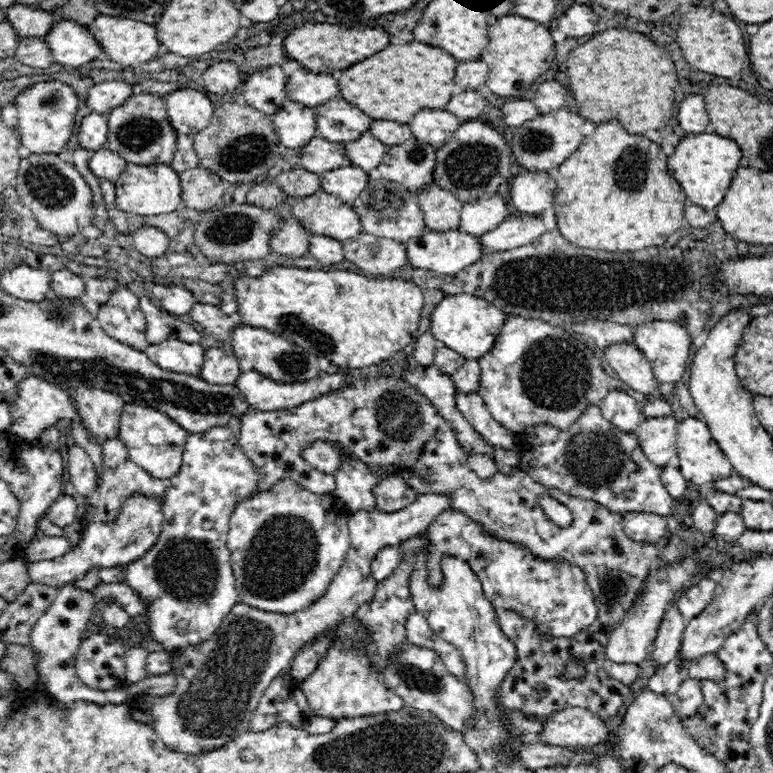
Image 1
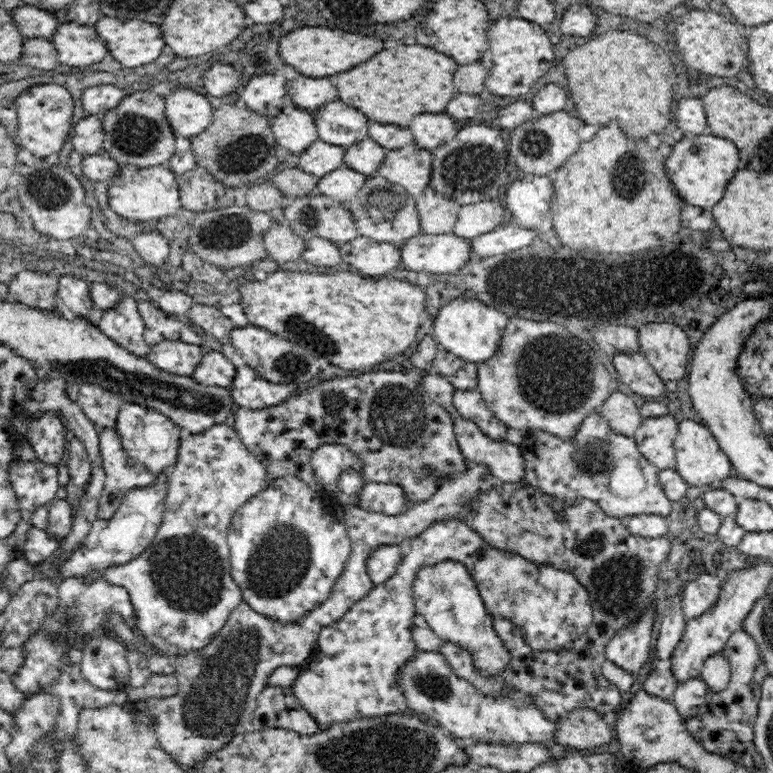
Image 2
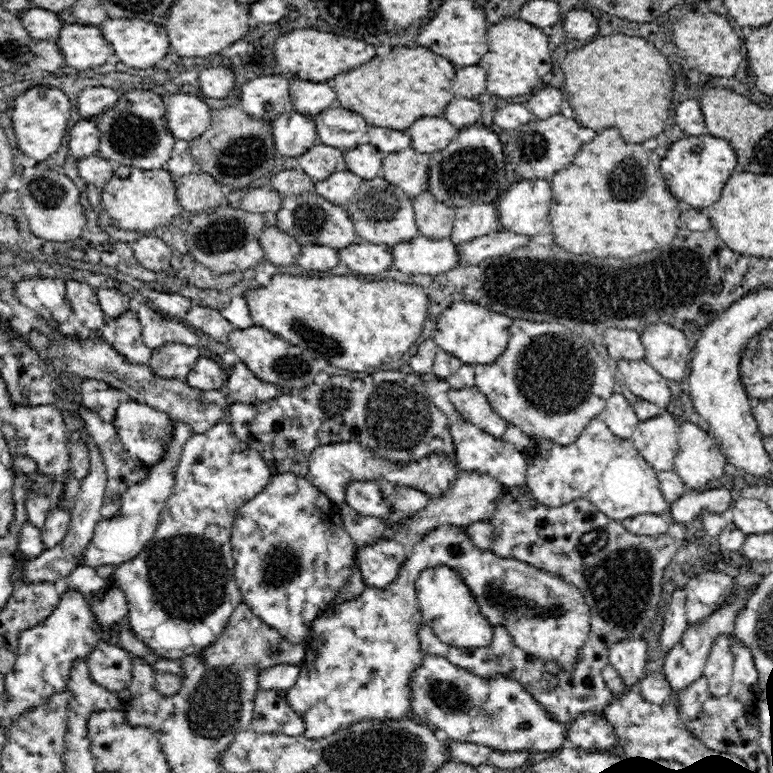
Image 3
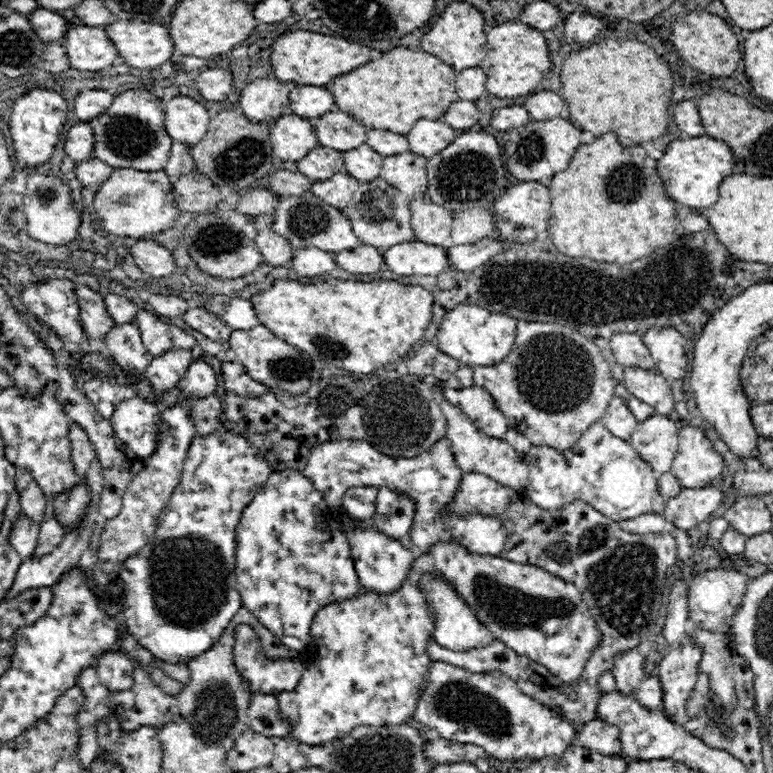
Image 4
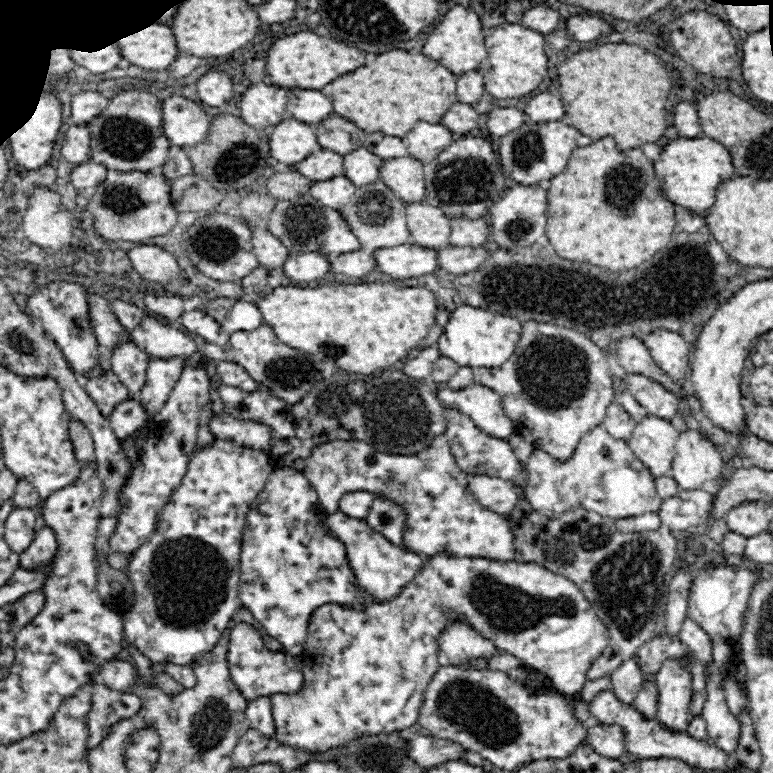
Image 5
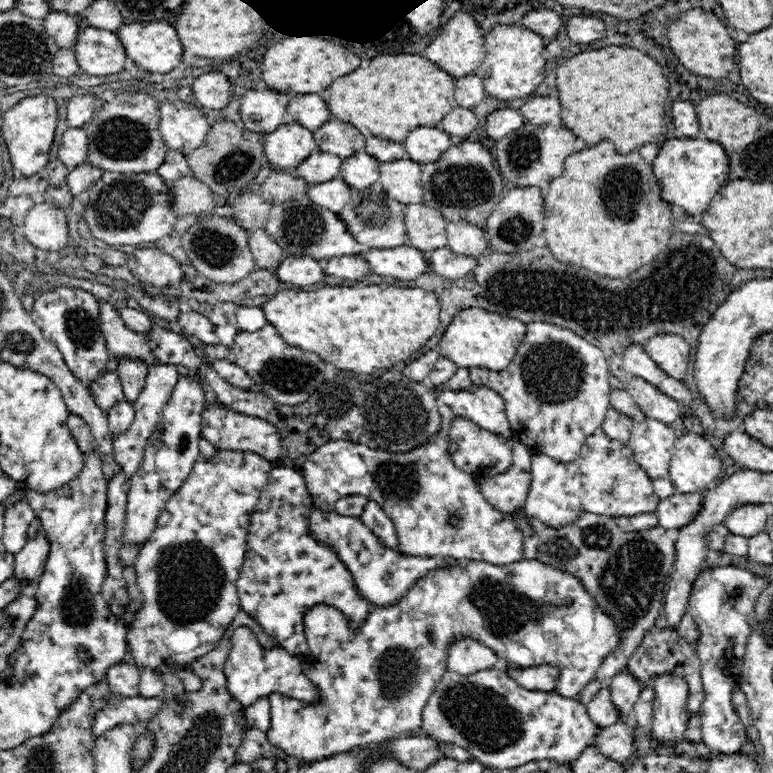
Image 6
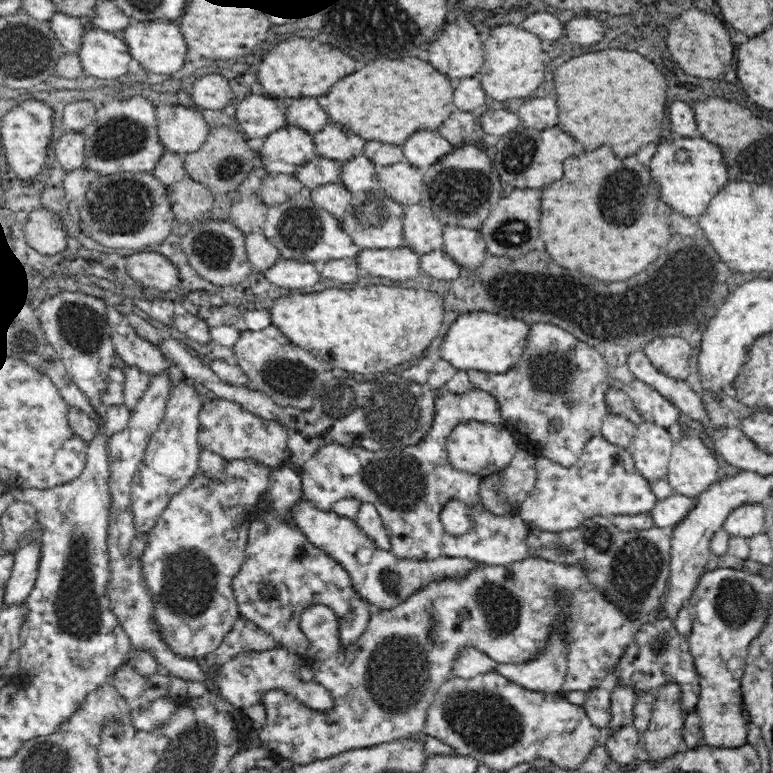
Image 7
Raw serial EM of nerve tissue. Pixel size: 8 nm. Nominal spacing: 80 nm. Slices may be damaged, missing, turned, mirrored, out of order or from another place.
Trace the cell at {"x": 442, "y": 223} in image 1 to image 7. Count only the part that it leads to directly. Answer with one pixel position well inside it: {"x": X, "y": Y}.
{"x": 423, "y": 232}

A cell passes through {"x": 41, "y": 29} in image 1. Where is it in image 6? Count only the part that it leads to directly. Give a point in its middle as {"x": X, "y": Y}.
{"x": 62, "y": 27}

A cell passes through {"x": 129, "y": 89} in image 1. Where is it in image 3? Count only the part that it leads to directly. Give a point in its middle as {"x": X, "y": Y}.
{"x": 93, "y": 101}

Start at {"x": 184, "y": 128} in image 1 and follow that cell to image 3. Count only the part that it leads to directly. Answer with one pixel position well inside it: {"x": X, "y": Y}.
{"x": 188, "y": 117}

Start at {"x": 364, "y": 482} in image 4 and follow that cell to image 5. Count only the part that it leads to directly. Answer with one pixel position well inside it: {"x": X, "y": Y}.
{"x": 441, "y": 516}

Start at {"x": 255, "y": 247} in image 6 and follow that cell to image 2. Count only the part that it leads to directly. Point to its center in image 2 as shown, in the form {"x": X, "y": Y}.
{"x": 283, "y": 246}

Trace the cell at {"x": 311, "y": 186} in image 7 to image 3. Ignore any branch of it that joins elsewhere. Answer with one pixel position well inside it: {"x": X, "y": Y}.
{"x": 321, "y": 161}

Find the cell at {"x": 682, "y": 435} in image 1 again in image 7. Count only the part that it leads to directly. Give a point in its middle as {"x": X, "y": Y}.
{"x": 693, "y": 470}

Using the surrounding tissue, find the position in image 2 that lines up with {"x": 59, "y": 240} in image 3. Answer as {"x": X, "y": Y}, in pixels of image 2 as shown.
{"x": 59, "y": 240}

